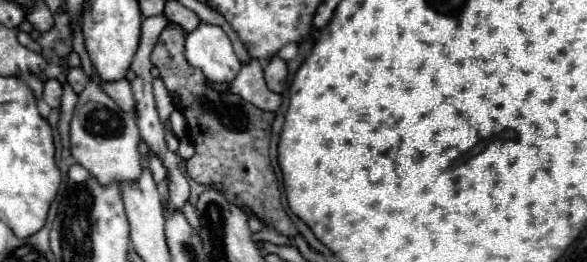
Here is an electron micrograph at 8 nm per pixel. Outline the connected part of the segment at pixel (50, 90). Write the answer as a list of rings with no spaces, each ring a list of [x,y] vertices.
[[[48,79],[44,83],[44,101],[50,107],[60,107],[60,97],[62,97],[62,85],[58,79]]]

